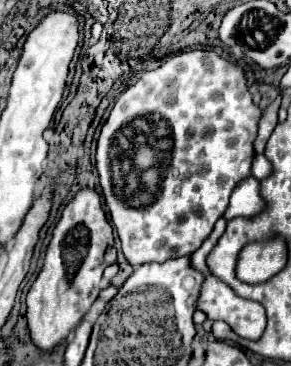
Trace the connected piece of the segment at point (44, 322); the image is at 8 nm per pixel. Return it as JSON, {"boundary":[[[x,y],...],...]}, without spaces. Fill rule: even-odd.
{"boundary":[[[81,188],[61,210],[61,218],[45,250],[41,272],[27,292],[29,330],[39,348],[55,348],[81,322],[99,296],[103,270],[111,262],[117,262],[115,238],[101,196],[93,188]]]}

